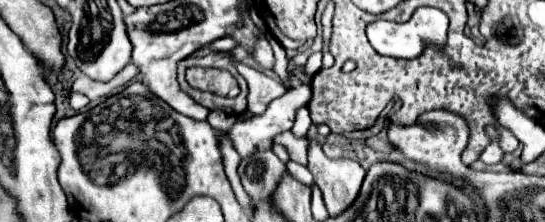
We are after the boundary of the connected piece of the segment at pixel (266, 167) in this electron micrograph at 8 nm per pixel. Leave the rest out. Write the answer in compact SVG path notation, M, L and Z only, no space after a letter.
M264 150L256 156L248 156L238 166L242 186L248 192L248 196L256 202L272 194L272 188L276 188L284 170L286 164L280 162L280 158L272 150Z

